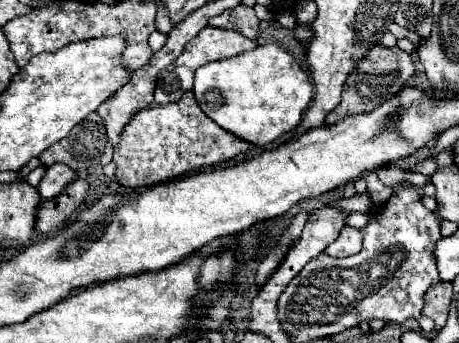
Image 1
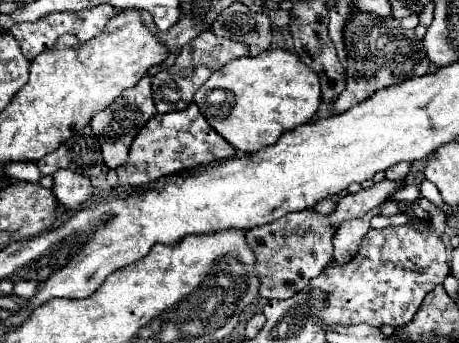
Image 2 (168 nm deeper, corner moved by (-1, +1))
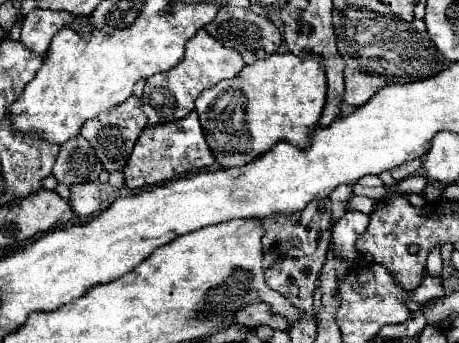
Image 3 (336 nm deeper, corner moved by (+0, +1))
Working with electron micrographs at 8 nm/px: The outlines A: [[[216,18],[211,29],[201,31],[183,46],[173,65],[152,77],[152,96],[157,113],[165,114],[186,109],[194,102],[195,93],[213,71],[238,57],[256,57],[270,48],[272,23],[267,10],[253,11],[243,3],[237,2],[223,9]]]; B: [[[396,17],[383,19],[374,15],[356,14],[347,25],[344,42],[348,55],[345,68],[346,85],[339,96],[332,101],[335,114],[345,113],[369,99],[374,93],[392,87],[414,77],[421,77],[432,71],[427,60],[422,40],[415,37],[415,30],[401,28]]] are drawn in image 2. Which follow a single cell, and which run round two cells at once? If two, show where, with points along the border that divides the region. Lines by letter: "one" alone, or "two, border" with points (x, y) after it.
A: two, border (211, 29), (219, 37), (242, 41), (248, 47), (249, 54)
B: one

